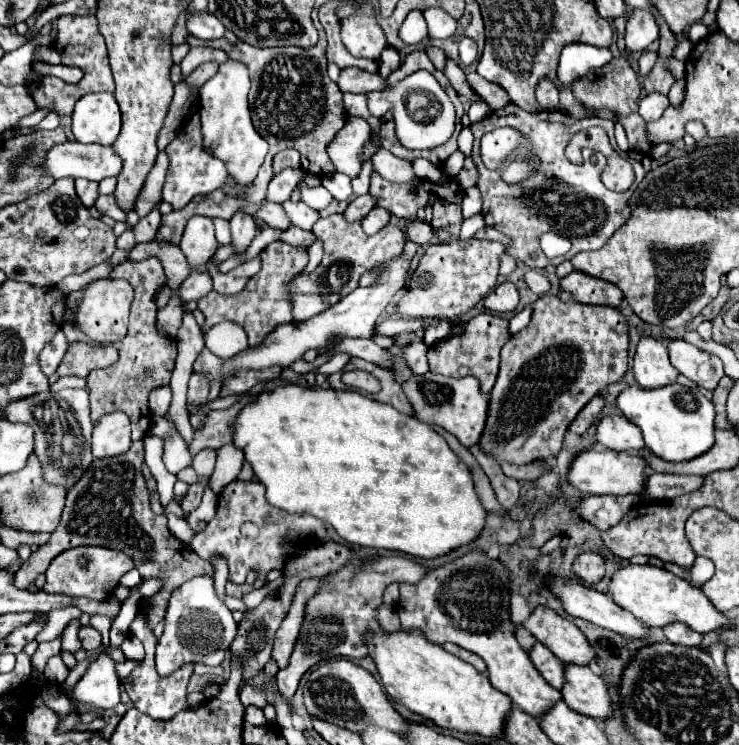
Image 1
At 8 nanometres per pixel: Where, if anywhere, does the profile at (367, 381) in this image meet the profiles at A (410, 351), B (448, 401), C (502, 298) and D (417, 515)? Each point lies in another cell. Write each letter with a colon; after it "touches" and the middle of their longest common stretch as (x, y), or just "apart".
A: apart
B: apart
C: apart
D: touches (360, 391)

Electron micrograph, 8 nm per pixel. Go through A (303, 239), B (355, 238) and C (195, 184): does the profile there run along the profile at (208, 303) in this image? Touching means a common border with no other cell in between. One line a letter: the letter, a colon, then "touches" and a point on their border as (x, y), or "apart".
A: touches (292, 245)
B: touches (291, 295)
C: apart

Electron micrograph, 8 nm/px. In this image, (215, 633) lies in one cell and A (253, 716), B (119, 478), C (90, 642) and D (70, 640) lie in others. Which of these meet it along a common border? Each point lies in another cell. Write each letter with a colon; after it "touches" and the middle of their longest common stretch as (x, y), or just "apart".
A: apart
B: touches (179, 586)
C: apart
D: apart

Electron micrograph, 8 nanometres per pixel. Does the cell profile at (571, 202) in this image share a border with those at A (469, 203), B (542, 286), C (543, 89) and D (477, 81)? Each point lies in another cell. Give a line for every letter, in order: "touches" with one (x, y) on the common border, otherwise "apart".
A: touches (481, 197)
B: touches (536, 269)
C: touches (548, 110)
D: touches (500, 108)

